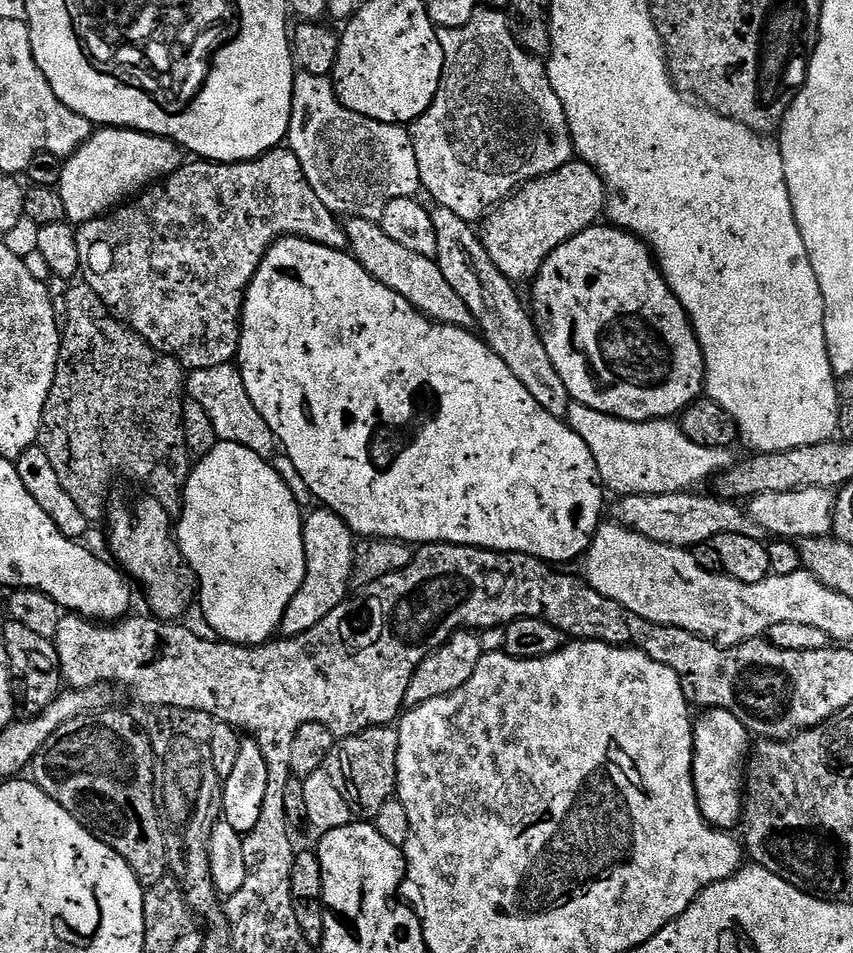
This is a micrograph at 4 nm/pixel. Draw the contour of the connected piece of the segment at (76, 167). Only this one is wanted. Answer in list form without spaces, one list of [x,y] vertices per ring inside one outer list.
[[[132,128],[93,131],[92,137],[63,161],[58,187],[62,202],[66,202],[67,219],[79,226],[113,211],[164,177],[173,176],[182,166],[180,156],[180,145],[166,136],[151,136]]]

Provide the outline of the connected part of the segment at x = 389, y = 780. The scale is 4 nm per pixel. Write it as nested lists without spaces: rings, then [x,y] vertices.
[[[395,727],[368,728],[352,736],[337,739],[332,745],[326,765],[334,786],[348,800],[360,818],[375,817],[386,801],[393,799],[396,790],[396,763],[398,762],[398,731]]]

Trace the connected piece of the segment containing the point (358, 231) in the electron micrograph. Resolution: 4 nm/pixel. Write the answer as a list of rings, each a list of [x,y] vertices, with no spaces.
[[[349,216],[343,221],[344,232],[348,236],[348,248],[351,255],[378,282],[394,290],[402,298],[409,300],[417,312],[437,324],[452,324],[455,328],[471,329],[474,321],[472,312],[466,302],[458,296],[454,286],[446,282],[446,274],[442,274],[439,264],[431,256],[414,254],[414,250],[406,250],[399,242],[394,242],[386,230],[382,230],[375,220]]]

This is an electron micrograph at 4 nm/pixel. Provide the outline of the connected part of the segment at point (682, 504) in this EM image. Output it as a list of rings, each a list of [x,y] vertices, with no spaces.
[[[692,490],[683,492],[667,492],[666,494],[638,494],[633,496],[620,496],[617,504],[610,508],[611,519],[624,528],[629,528],[650,538],[659,544],[674,546],[675,548],[695,549],[695,544],[707,545],[718,534],[746,534],[753,535],[754,521],[739,503],[725,500],[715,494],[709,496],[695,496]]]

